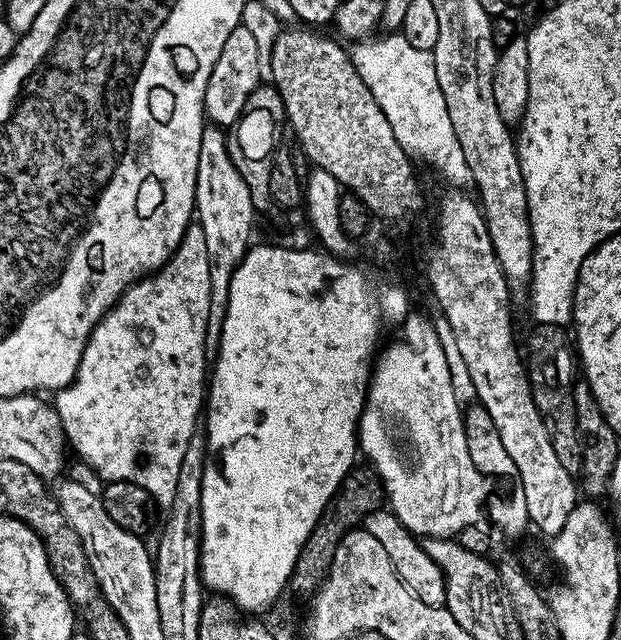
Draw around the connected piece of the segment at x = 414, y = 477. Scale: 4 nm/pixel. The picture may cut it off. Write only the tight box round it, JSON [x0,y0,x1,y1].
[358,313,486,538]

